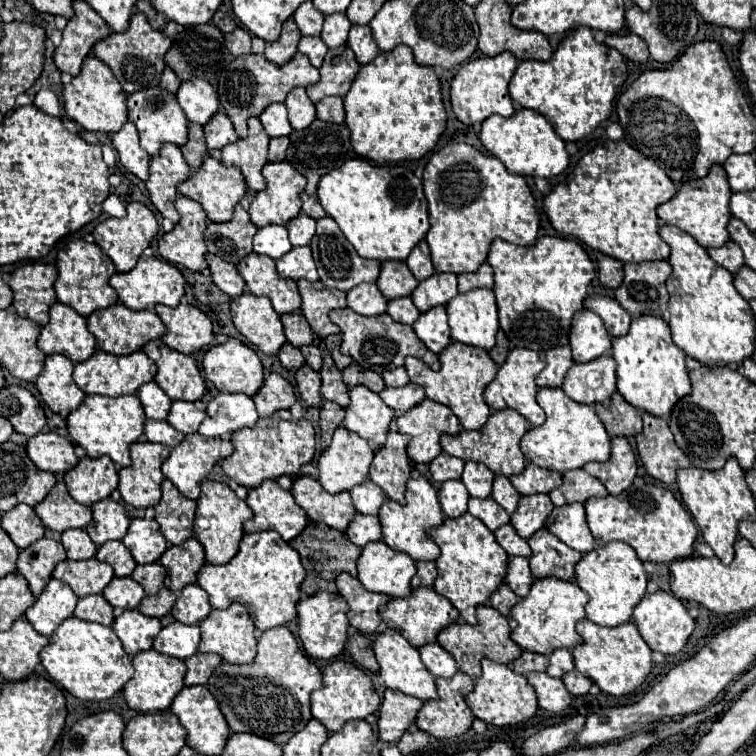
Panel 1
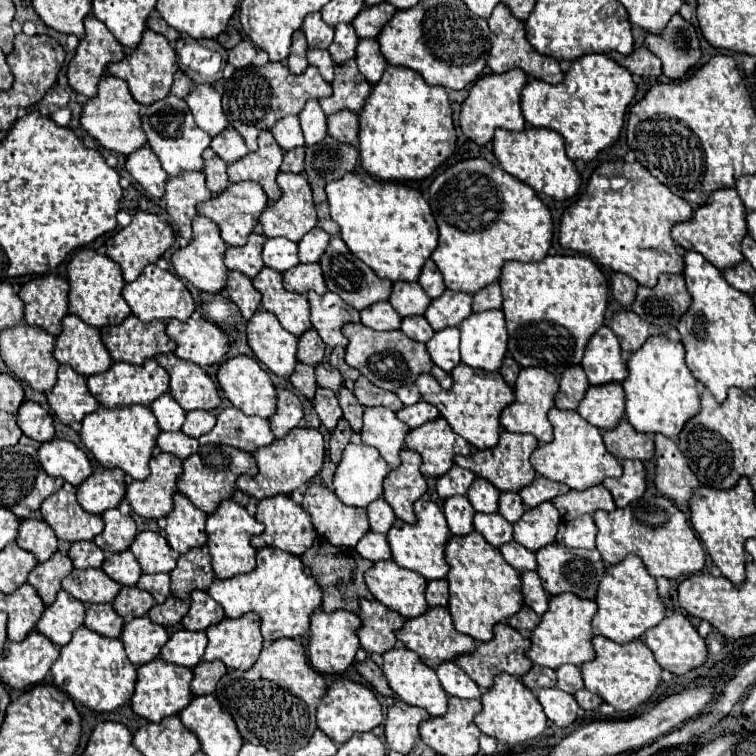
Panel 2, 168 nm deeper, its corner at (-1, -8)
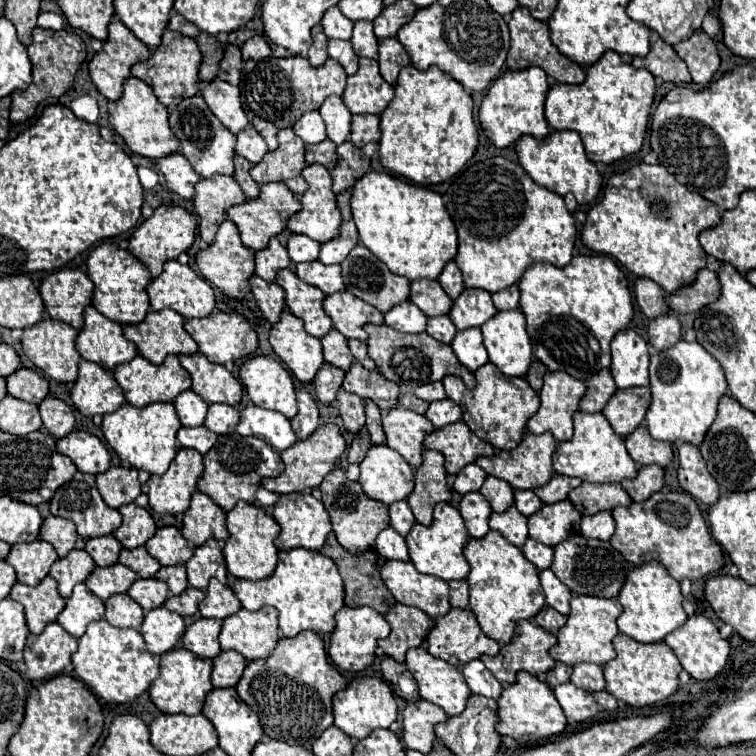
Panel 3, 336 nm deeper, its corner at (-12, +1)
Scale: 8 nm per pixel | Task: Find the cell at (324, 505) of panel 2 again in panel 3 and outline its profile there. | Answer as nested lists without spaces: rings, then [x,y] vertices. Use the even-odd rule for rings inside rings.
[[[332,470],[324,478],[324,482],[320,484],[320,492],[322,492],[322,504],[326,506],[326,510],[330,514],[330,522],[332,522],[336,540],[352,554],[360,554],[360,552],[366,552],[366,550],[374,548],[376,536],[384,528],[390,526],[388,506],[368,498],[358,482],[348,482],[344,478],[342,470]]]

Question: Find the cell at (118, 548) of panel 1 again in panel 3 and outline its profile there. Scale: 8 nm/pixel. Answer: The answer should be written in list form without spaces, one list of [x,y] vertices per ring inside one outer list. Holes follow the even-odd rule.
[[[144,546],[132,548],[132,550],[122,550],[120,552],[120,564],[132,568],[140,578],[152,578],[162,566],[148,554]]]

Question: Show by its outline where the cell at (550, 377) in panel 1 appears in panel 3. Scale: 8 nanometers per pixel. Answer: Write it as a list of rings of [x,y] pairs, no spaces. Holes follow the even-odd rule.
[[[604,370],[604,372],[592,376],[592,380],[588,380],[588,390],[586,390],[584,402],[580,402],[580,410],[582,412],[602,412],[616,390],[618,388],[612,380],[610,370]]]

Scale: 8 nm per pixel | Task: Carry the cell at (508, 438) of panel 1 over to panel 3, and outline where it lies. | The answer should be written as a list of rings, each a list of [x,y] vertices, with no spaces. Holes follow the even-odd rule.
[[[544,432],[540,436],[534,436],[534,434],[524,434],[524,440],[520,442],[518,448],[506,452],[498,452],[496,456],[492,458],[478,458],[476,464],[488,474],[488,476],[496,476],[496,478],[502,478],[506,480],[512,488],[518,488],[518,490],[534,490],[534,488],[540,488],[544,484],[550,482],[550,478],[554,476],[554,470],[552,470],[552,454],[556,450],[556,442],[554,442],[554,436],[550,432]]]

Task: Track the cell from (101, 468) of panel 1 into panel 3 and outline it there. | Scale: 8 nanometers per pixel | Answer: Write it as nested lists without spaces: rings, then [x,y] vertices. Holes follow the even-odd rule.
[[[112,466],[108,472],[98,474],[96,484],[104,502],[112,508],[120,508],[122,504],[134,502],[142,492],[138,472],[126,466]]]

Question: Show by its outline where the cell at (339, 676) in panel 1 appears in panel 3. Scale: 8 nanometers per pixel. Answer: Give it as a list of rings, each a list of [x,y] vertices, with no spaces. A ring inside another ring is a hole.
[[[372,676],[354,678],[346,690],[334,696],[334,724],[354,740],[366,738],[376,728],[390,728],[390,724],[398,718],[398,704],[394,700],[392,688]]]

